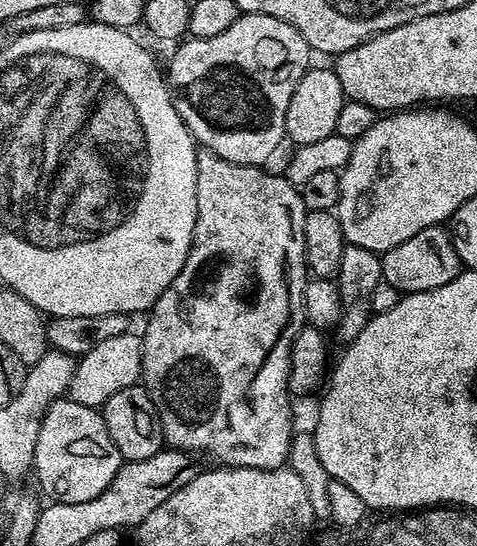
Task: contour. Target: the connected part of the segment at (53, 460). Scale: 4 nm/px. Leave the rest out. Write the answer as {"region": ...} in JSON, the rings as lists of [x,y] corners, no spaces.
{"region":[[[70,398],[55,400],[45,414],[41,422],[41,434],[37,434],[37,450],[33,465],[33,476],[39,479],[39,484],[44,497],[60,504],[72,504],[73,502],[89,502],[89,498],[97,498],[113,482],[117,470],[123,465],[122,454],[113,446],[113,438],[109,438],[109,430],[105,430],[102,411],[81,406],[81,402]]]}

